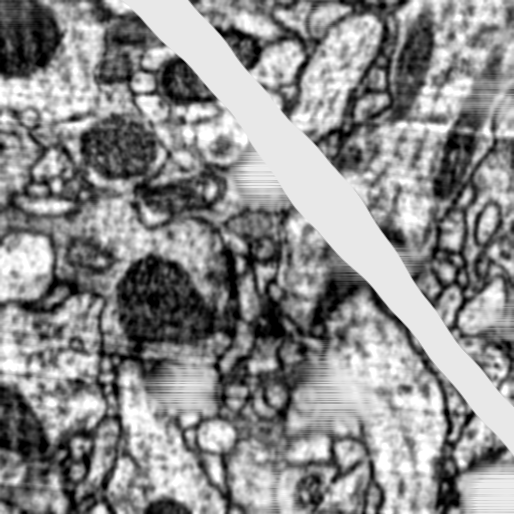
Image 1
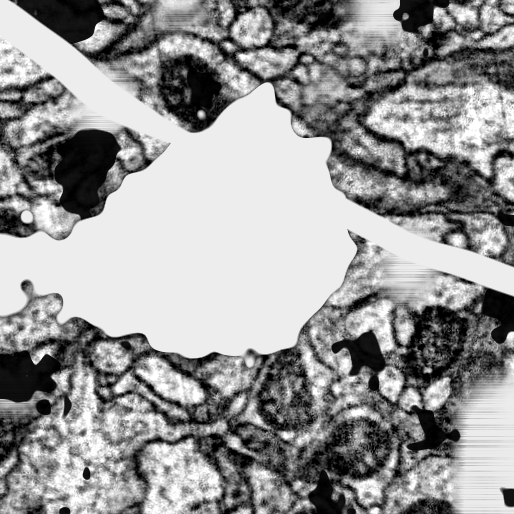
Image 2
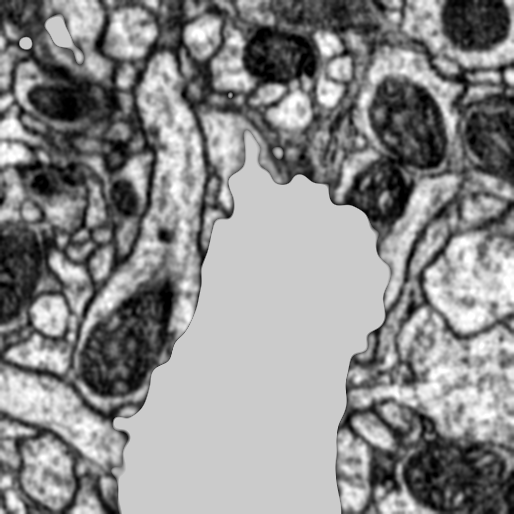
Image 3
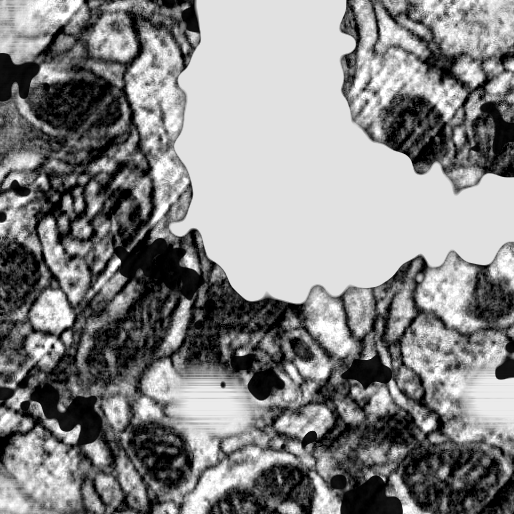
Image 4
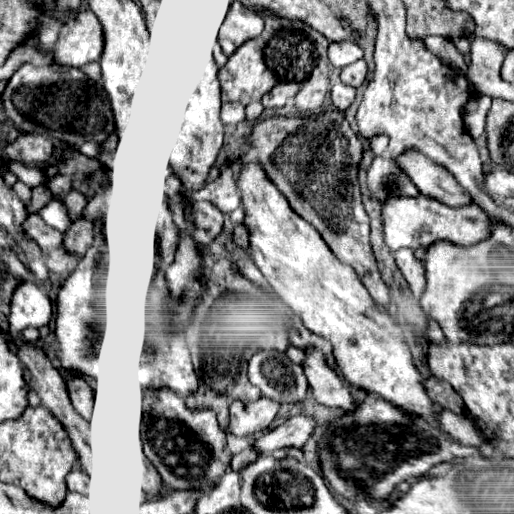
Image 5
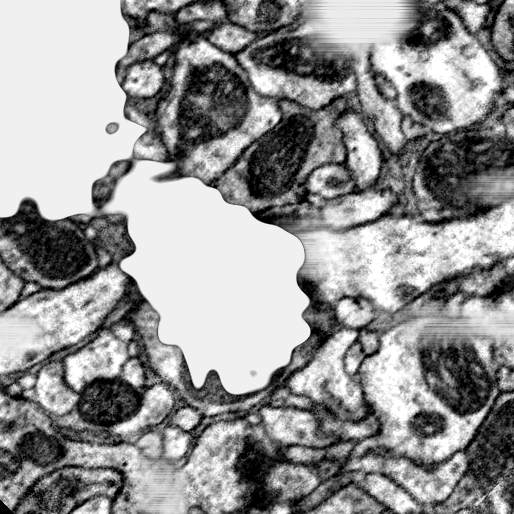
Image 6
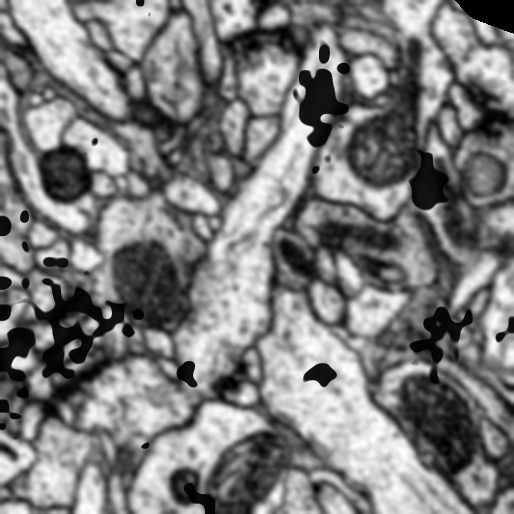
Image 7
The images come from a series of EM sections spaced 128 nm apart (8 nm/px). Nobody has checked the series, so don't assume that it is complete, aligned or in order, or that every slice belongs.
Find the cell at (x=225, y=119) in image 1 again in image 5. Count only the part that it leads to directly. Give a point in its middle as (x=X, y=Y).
(x=310, y=96)

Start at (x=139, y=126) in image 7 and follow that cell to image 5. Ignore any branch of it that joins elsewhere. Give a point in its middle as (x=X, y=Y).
(x=311, y=158)

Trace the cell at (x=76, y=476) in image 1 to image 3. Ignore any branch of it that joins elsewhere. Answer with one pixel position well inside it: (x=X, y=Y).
(x=365, y=424)

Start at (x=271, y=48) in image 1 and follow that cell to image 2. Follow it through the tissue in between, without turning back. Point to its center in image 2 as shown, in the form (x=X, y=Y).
(x=449, y=292)

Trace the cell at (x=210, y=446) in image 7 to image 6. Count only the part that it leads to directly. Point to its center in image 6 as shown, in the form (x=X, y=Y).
(x=420, y=423)

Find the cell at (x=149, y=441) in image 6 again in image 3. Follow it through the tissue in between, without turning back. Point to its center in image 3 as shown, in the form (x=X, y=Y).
(x=327, y=43)

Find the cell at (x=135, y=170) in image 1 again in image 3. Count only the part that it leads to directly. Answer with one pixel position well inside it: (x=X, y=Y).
(x=477, y=93)

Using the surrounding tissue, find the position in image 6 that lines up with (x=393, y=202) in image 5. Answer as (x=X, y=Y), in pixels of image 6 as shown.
(x=308, y=387)

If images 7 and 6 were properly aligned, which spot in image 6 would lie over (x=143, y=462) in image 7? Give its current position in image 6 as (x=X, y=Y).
(x=397, y=445)

